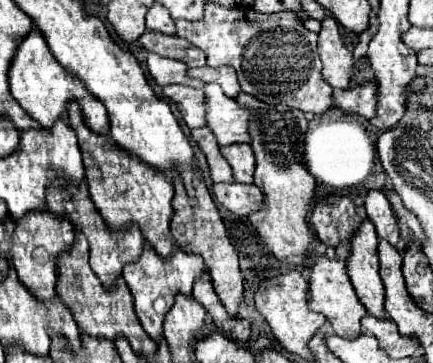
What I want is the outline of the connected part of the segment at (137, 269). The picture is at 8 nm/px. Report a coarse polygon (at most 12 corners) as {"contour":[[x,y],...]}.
{"contour":[[148,242],[124,266],[142,328],[158,342],[176,294],[192,294],[200,254],[174,246],[162,260]]}

